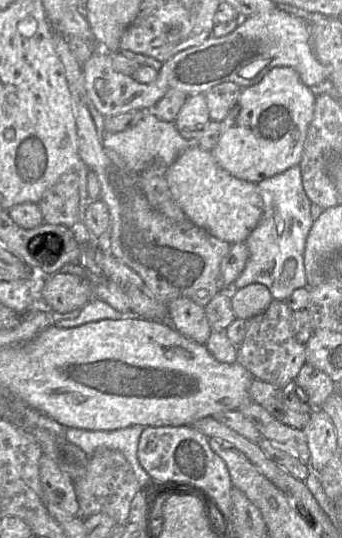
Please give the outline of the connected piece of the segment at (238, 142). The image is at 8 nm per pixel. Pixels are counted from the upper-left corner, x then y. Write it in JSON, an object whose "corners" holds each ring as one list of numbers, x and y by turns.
{"corners":[[274,67,268,71,264,77,256,84,247,88,243,88,238,103,235,108,221,121,222,131,221,136,216,146,211,150,213,156,219,165,228,173,236,178,258,183,264,179,270,178,277,174,283,173,294,165,298,165,301,161,304,142,307,136,308,127,311,123,314,113,314,106,316,102,316,95,310,87,306,86,300,79,299,74,292,67]]}

